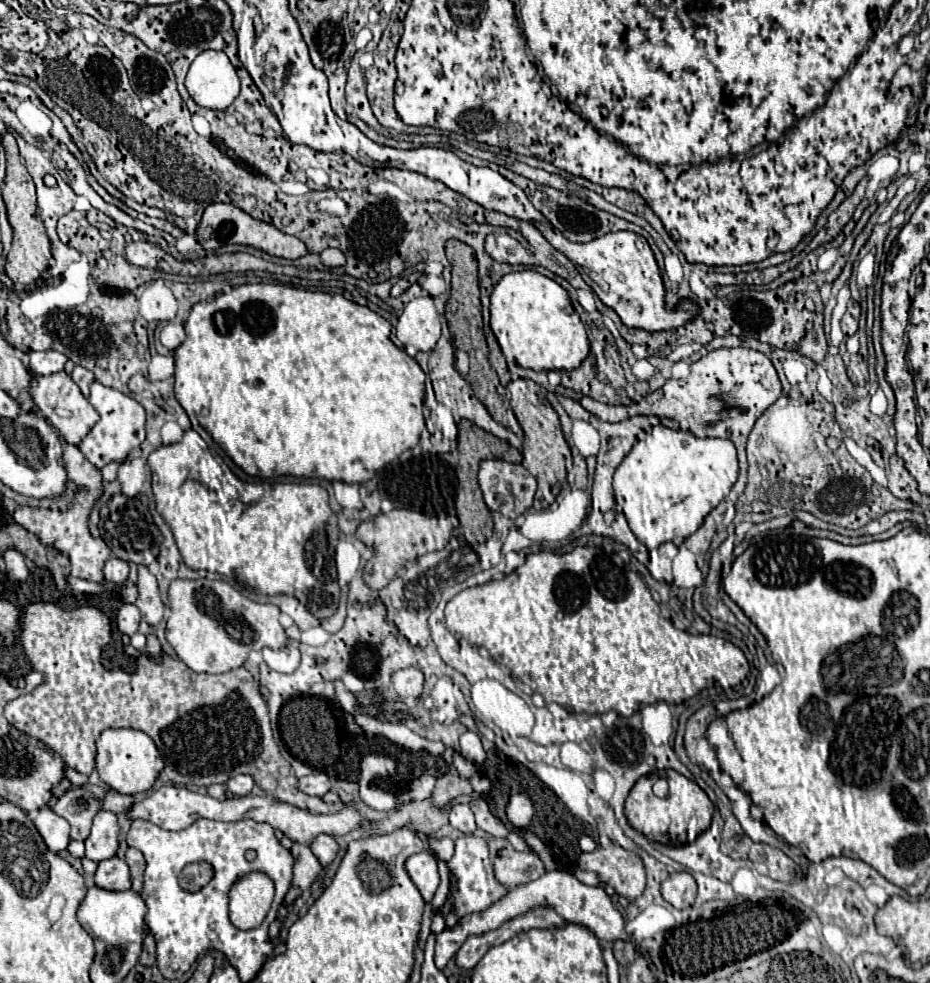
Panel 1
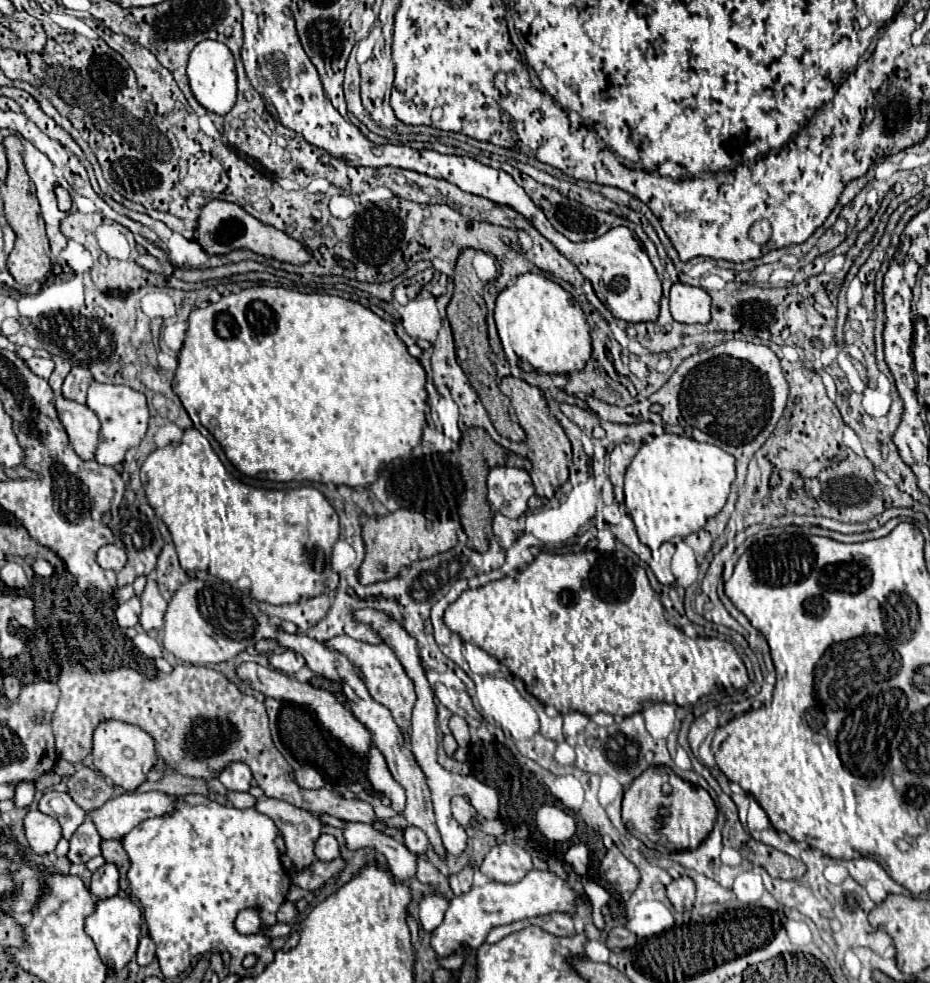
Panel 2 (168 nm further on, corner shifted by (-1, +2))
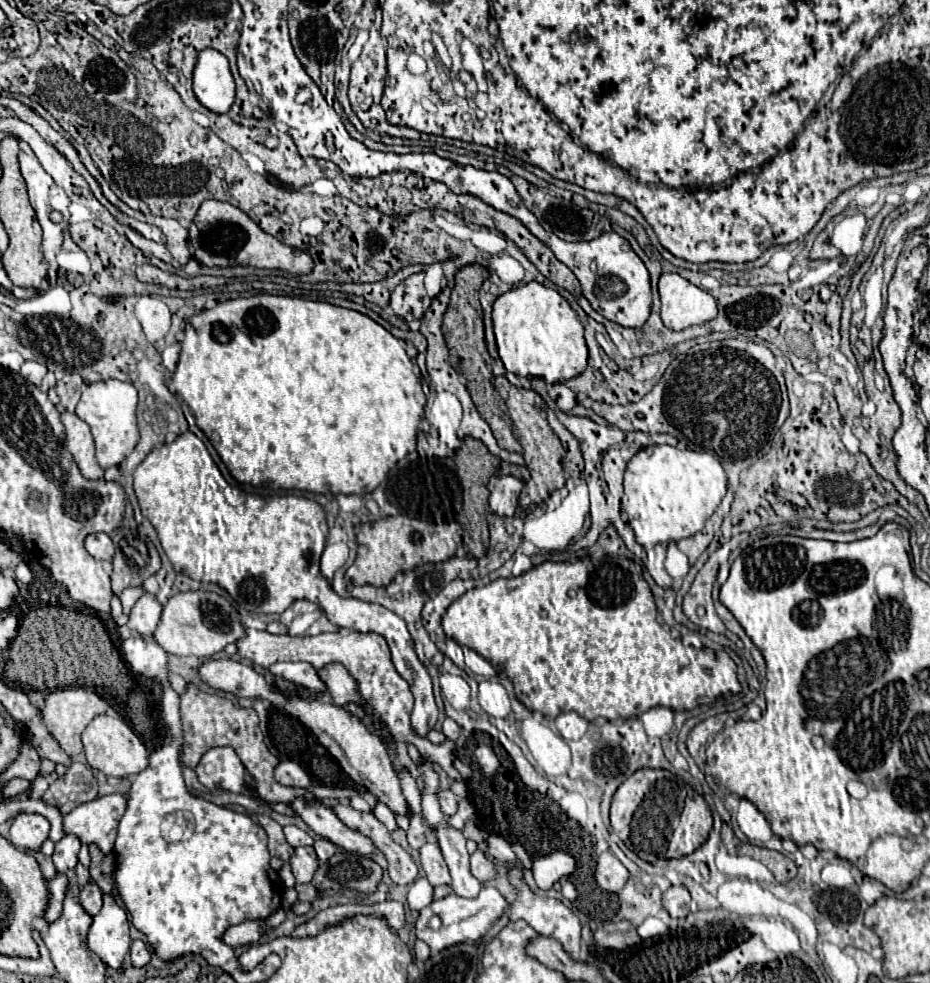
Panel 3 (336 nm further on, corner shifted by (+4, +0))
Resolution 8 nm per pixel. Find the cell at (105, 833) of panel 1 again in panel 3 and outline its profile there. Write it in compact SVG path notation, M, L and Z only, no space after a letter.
M66 834L60 842L56 842L54 848L54 866L58 872L66 872L66 868L74 868L78 864L78 852L80 852L80 842L74 838L74 834Z

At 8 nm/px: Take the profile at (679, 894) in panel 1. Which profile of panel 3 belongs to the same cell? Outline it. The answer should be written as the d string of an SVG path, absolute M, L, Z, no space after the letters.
M670 886L662 896L662 906L672 918L686 918L690 912L690 892L686 886Z

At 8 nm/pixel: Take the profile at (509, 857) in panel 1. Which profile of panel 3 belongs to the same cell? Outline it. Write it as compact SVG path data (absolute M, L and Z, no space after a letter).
M476 850L472 856L470 856L470 870L472 870L472 874L474 874L474 878L476 880L480 880L480 882L488 882L488 880L494 880L496 878L496 864L492 862L492 858L486 854L486 852L482 852L482 850Z

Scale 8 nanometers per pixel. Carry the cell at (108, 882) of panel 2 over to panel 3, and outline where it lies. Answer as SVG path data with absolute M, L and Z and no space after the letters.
M96 882L86 884L86 886L80 890L78 900L80 900L80 904L84 906L84 910L86 910L88 914L92 914L92 916L98 914L100 908L102 908L102 890L100 890L100 886L98 886Z

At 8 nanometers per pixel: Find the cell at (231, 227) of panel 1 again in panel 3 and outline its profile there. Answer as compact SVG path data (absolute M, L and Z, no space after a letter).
M220 200L202 202L196 218L192 220L188 240L192 246L192 256L204 266L248 264L254 268L280 268L290 274L308 274L314 266L306 252L282 244L274 236L266 234L246 212Z

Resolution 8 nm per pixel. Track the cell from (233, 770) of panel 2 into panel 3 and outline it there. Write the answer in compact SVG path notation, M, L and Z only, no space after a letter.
M212 748L204 754L196 768L198 780L206 788L222 788L236 794L248 794L244 774L246 768L232 748Z

